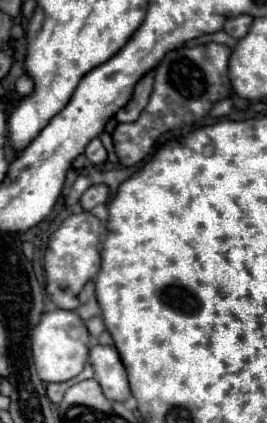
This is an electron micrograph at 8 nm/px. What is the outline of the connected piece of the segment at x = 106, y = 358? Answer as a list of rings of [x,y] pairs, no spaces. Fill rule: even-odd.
[[[94,345],[90,349],[90,363],[96,373],[96,381],[100,383],[104,395],[112,401],[126,401],[130,397],[130,387],[126,383],[126,371],[122,361],[118,359],[118,351],[114,347]]]

